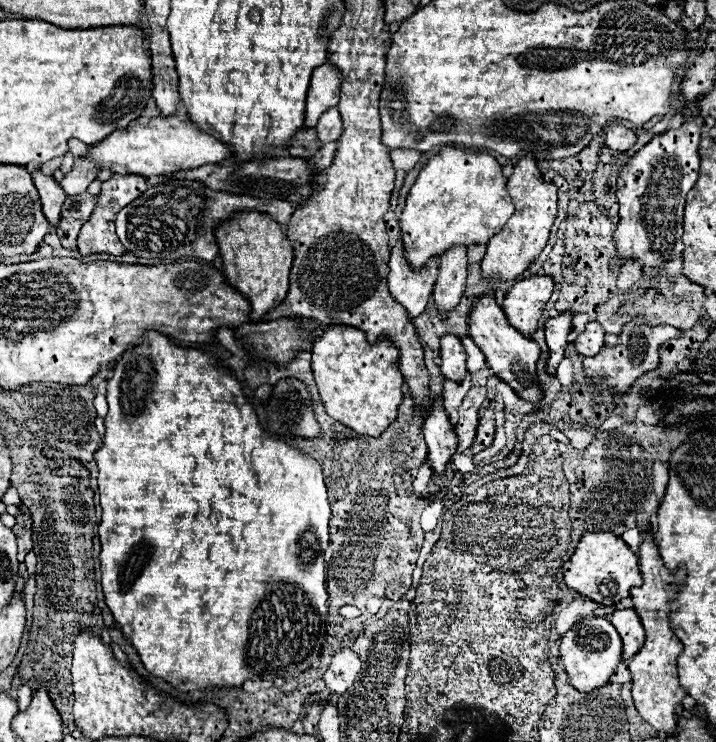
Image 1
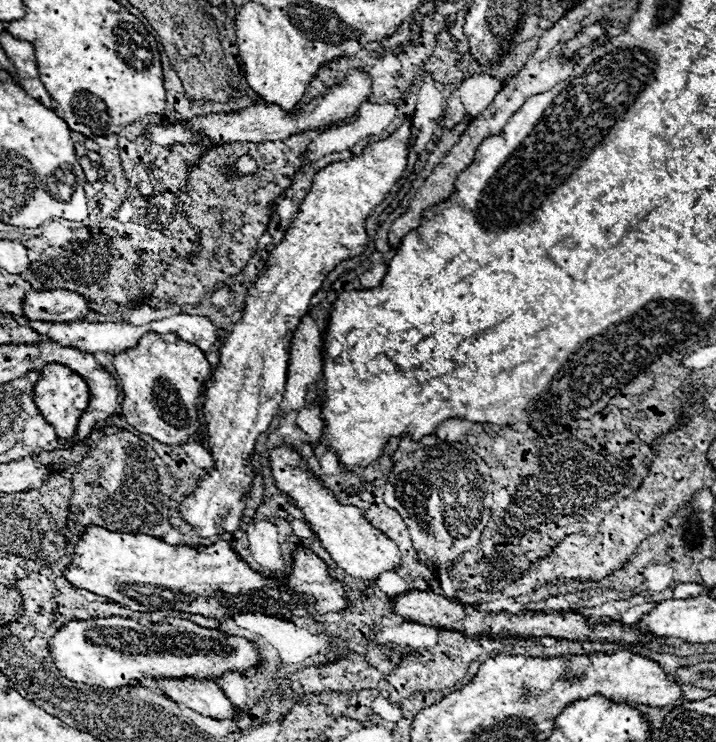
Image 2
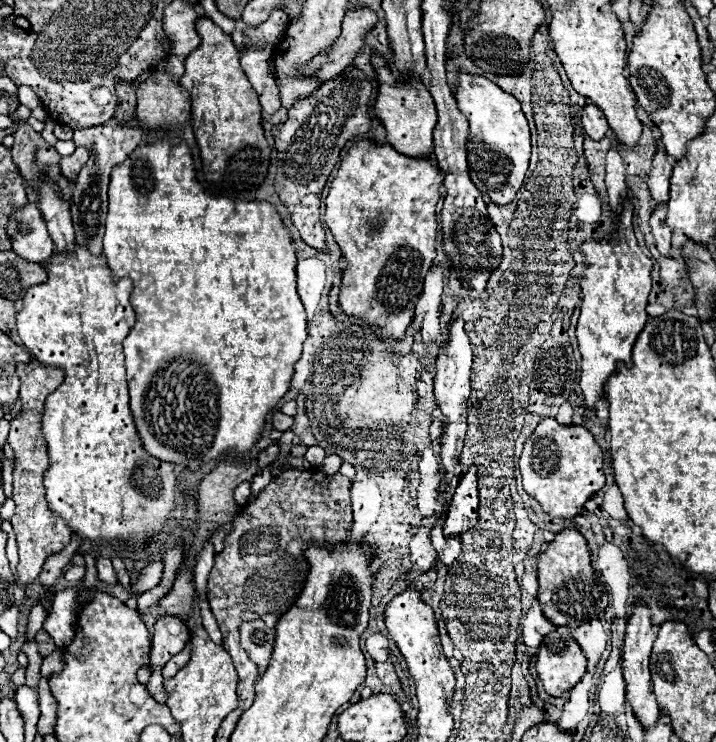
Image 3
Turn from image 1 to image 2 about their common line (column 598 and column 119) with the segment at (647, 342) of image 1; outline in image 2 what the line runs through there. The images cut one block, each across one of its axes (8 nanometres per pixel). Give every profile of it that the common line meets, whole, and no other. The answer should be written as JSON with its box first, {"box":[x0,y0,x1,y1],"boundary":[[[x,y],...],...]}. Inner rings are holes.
{"box":[114,334,212,444],"boundary":[[[144,334],[136,348],[130,348],[128,352],[120,352],[120,356],[114,356],[114,368],[120,378],[120,386],[124,392],[122,400],[122,412],[130,426],[136,430],[156,438],[164,444],[184,444],[190,434],[194,434],[198,440],[202,440],[202,422],[196,418],[198,412],[198,398],[200,398],[200,386],[210,376],[212,366],[206,362],[204,352],[186,340],[180,340],[176,334]]]}

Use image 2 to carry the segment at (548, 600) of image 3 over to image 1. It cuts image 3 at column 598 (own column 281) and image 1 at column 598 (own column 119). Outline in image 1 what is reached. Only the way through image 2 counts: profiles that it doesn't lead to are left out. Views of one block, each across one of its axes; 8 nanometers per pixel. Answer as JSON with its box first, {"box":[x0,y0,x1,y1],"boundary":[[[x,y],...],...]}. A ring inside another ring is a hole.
{"box":[564,532,642,606],"boundary":[[[588,532],[580,538],[576,552],[564,564],[564,582],[578,594],[588,596],[598,604],[614,606],[622,598],[630,596],[630,588],[642,584],[638,556],[612,532]]]}

